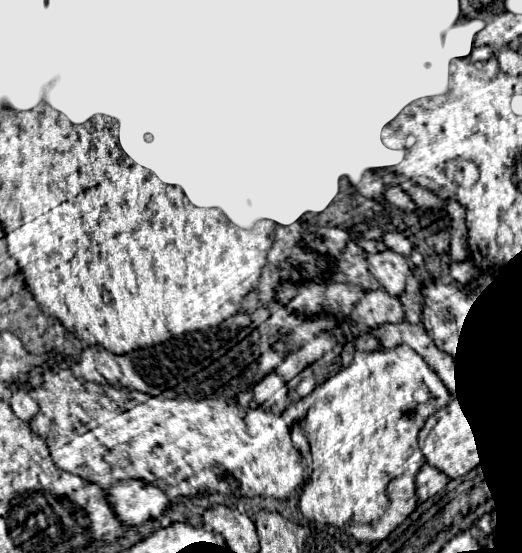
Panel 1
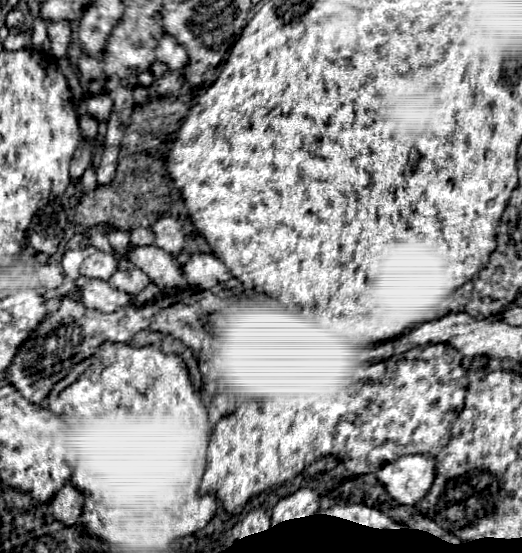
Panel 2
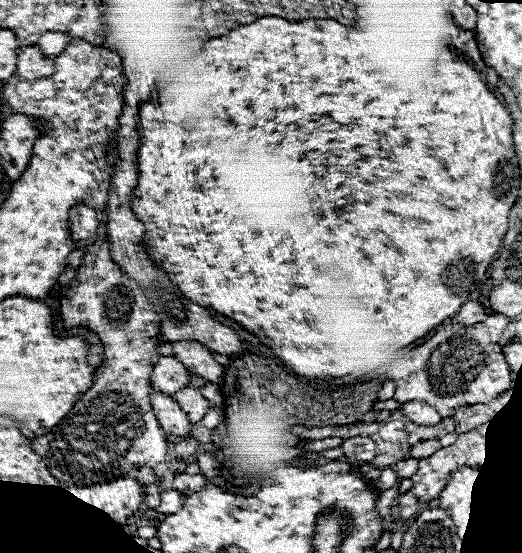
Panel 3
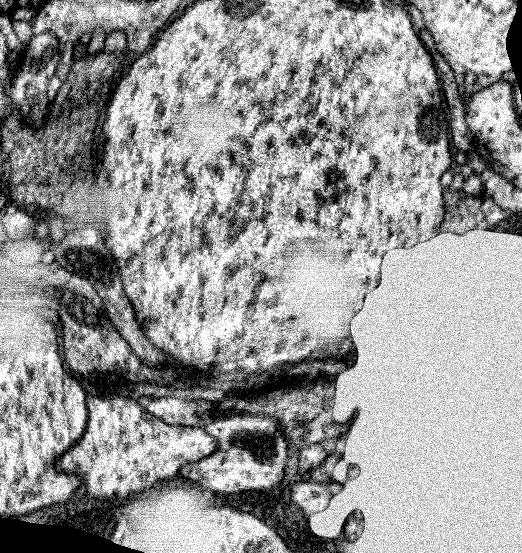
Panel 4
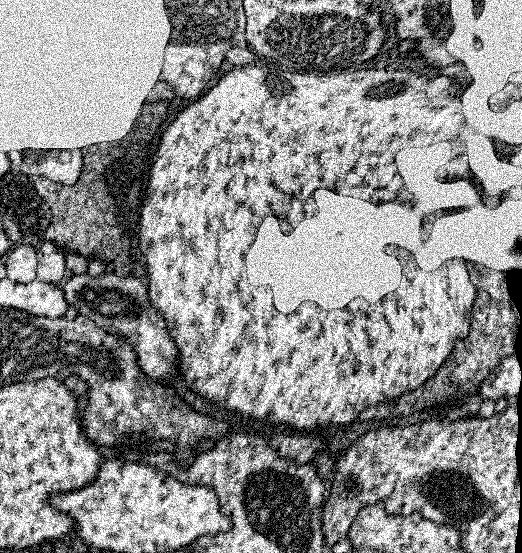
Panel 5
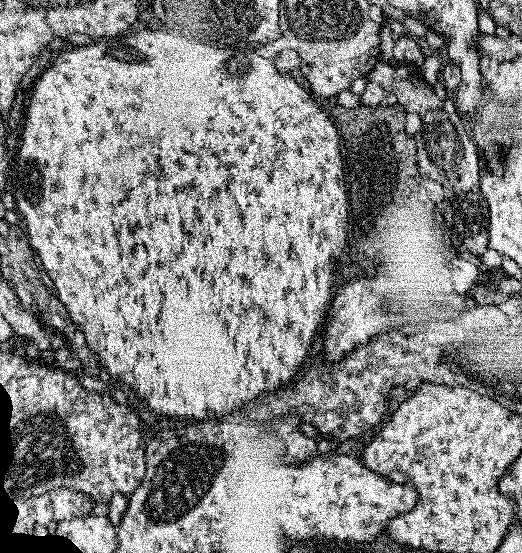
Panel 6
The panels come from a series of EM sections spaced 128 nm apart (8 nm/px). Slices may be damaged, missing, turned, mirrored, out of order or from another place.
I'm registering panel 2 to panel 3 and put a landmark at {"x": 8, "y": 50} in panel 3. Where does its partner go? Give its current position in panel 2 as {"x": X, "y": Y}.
{"x": 427, "y": 464}

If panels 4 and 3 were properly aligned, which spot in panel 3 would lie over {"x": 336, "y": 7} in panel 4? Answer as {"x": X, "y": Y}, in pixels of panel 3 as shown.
{"x": 483, "y": 189}

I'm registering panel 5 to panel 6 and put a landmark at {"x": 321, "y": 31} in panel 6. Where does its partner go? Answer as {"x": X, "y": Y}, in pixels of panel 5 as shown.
{"x": 201, "y": 23}

